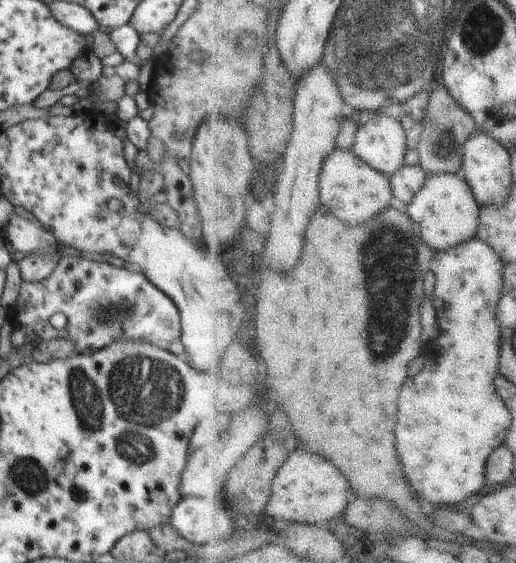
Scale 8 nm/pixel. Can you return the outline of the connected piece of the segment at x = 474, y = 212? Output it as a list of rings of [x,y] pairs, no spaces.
[[[463,173],[430,177],[424,189],[408,207],[408,212],[419,227],[419,234],[437,252],[449,252],[478,237],[483,218],[483,206]]]

